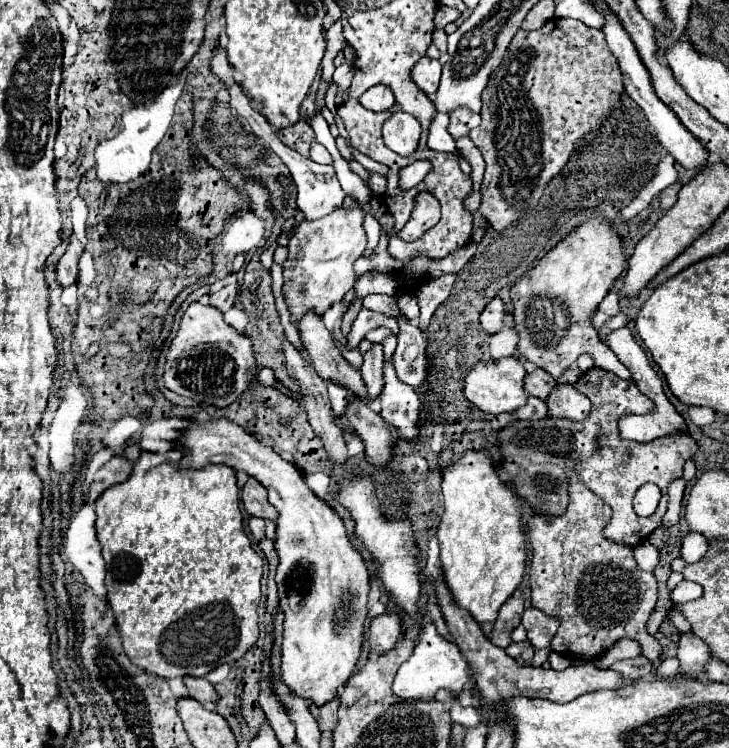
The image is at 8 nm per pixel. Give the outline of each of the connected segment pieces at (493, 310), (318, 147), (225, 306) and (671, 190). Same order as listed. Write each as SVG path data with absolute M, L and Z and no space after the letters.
M500 296L492 298L490 304L482 310L480 314L480 324L488 334L496 334L504 324L502 324L502 314L504 314L504 302Z
M312 142L312 146L310 146L310 158L312 158L314 162L318 162L318 164L332 164L332 156L330 156L328 150L326 150L322 144L318 144L318 142Z
M228 284L222 290L218 290L216 294L210 294L210 306L218 308L220 312L226 312L232 308L236 294L238 294L238 284Z
M676 182L676 184L672 184L672 186L668 186L666 190L662 191L662 194L660 194L660 202L662 202L662 206L672 206L672 204L676 203L680 186L682 186L682 184Z

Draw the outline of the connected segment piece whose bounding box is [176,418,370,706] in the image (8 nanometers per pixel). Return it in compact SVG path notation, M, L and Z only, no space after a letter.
M228 418L192 420L178 436L176 448L182 452L180 466L184 468L226 464L256 478L268 490L268 500L278 510L274 546L280 564L276 584L280 608L286 614L282 680L294 694L318 706L326 704L336 696L338 686L348 682L360 658L370 592L366 564L360 552L352 548L342 518L304 484L292 462L284 460Z

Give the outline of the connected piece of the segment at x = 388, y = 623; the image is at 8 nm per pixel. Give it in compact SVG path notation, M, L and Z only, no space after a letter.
M382 614L378 618L372 620L370 624L370 636L368 636L368 644L370 644L370 652L374 656L386 654L388 650L392 650L400 638L400 618L396 614Z

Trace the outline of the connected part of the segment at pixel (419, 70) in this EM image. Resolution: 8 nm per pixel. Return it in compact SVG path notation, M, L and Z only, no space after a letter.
M420 58L416 62L416 66L412 68L412 80L416 82L416 86L426 92L426 94L434 94L438 88L438 80L440 80L440 70L442 64L438 60L430 60L430 58Z

